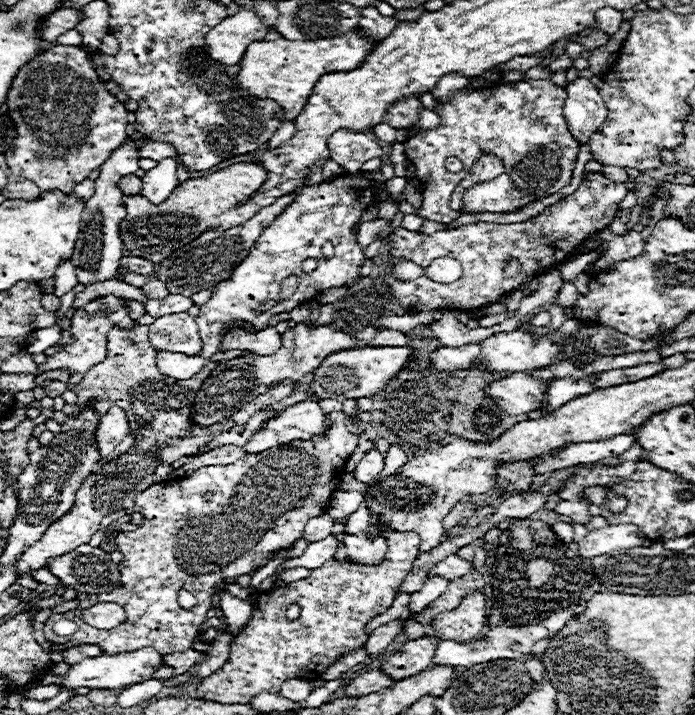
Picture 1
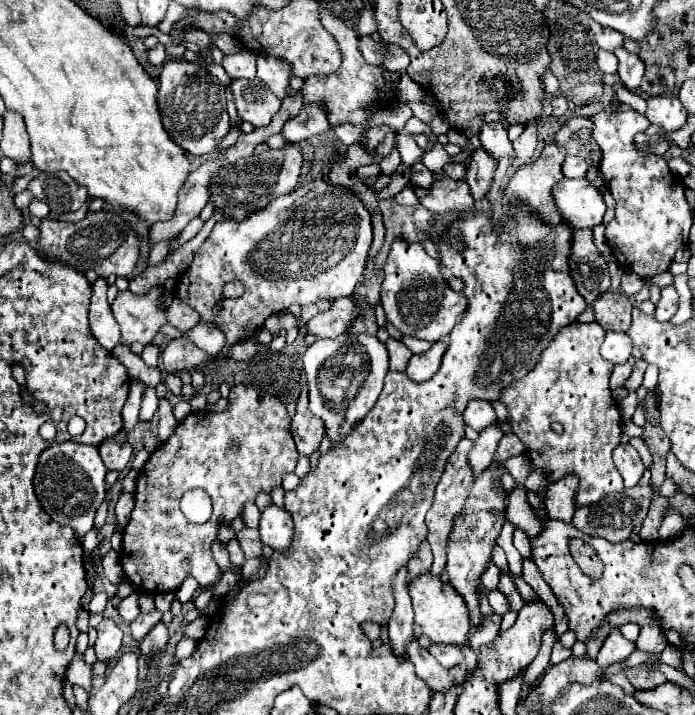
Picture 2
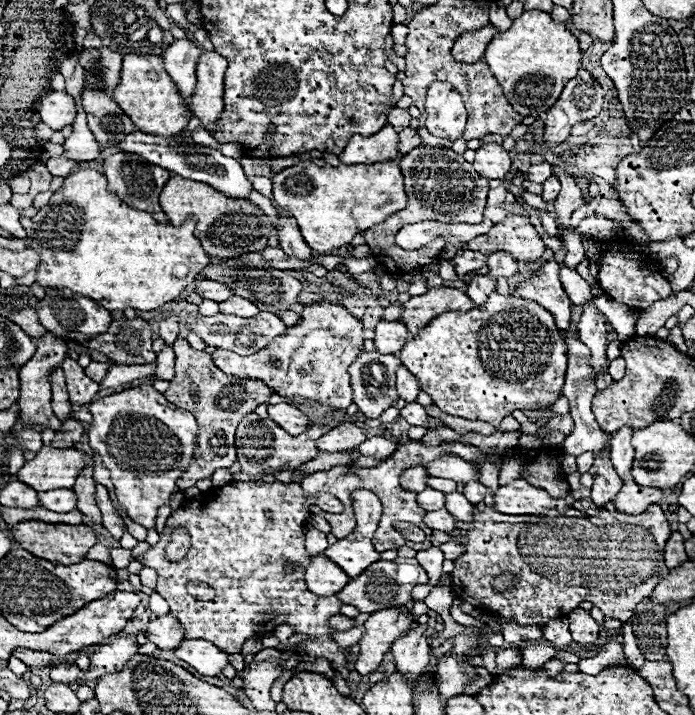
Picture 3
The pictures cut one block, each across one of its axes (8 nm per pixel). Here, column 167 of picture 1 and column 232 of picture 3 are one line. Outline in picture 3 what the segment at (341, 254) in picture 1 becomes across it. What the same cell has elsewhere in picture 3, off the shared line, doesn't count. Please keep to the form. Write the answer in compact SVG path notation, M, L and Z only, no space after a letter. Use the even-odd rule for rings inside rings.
M318 302L304 306L300 324L288 328L272 344L256 352L254 356L240 356L228 350L214 350L214 364L228 376L264 380L276 394L292 400L322 402L334 408L348 408L352 404L352 388L348 366L364 350L362 322L356 320L344 306L332 302ZM274 362L280 362L280 368Z

